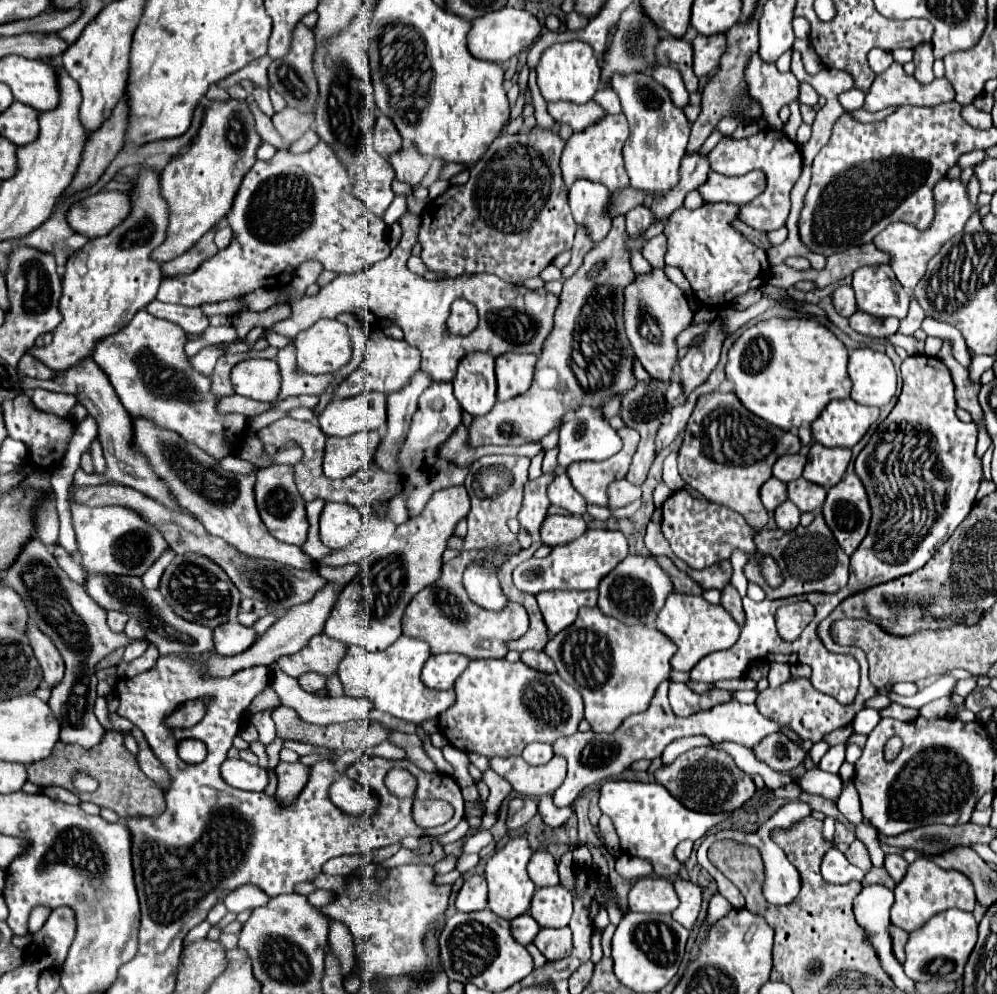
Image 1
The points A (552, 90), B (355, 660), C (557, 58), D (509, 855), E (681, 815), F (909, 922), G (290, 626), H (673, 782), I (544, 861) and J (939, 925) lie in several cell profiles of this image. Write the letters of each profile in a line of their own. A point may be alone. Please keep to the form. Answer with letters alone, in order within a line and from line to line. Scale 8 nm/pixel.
A C
B
D
E
F
G
H
I
J

